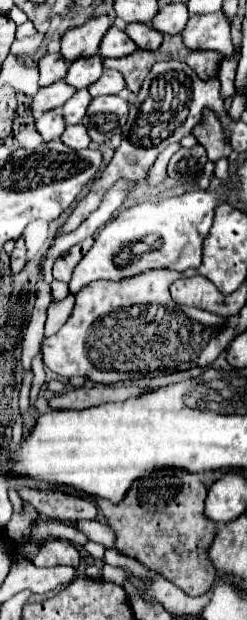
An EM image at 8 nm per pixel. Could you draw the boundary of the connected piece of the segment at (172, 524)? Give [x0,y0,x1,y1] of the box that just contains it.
[93,469,217,595]

